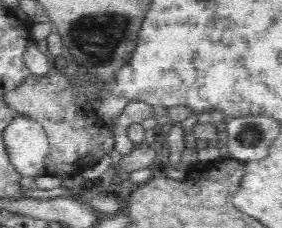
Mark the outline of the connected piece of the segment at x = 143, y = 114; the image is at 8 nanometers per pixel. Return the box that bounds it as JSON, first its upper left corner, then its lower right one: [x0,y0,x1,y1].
[111,101,155,156]

